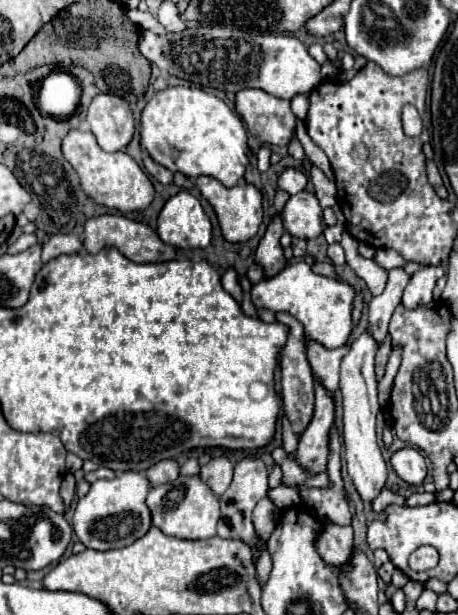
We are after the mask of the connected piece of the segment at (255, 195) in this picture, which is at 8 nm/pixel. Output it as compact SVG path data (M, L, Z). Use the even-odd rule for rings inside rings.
M197 177L197 189L213 205L221 231L223 231L223 237L227 241L231 241L231 243L249 241L257 233L261 219L263 219L263 203L261 203L263 197L255 185L243 183L243 185L235 185L235 187L225 187L213 177Z

